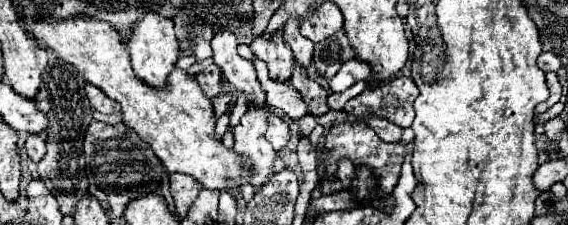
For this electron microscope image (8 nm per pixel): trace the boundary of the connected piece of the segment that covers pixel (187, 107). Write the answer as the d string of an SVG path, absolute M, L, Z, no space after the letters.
M76 16L70 20L38 20L22 24L24 30L34 34L34 38L50 48L60 60L76 66L86 82L104 90L112 100L122 104L124 124L130 126L162 160L168 172L184 172L194 176L204 188L228 190L238 202L242 202L240 186L248 182L248 172L240 166L240 158L234 150L224 148L220 140L214 138L214 110L212 100L208 100L198 86L198 82L184 70L174 68L170 78L166 78L166 88L150 88L146 82L138 80L126 44L122 42L118 30L104 20L94 20L92 16Z

